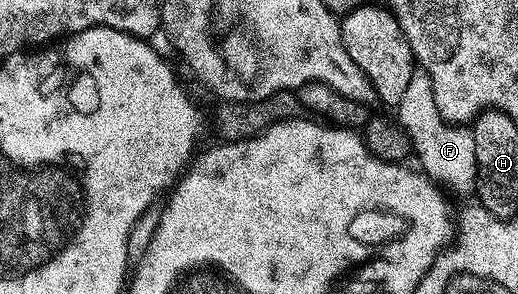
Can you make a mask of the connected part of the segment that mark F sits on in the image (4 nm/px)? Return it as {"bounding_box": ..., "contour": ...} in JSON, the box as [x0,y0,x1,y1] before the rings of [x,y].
{"bounding_box":[395,71,477,193],"contour":[[[414,71],[411,83],[403,99],[395,107],[396,120],[403,126],[413,144],[415,157],[421,160],[420,168],[425,176],[451,189],[465,193],[477,183],[477,164],[475,163],[475,139],[468,124],[445,121],[435,105],[433,81],[424,71]]]}

